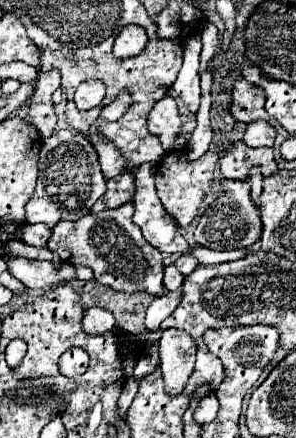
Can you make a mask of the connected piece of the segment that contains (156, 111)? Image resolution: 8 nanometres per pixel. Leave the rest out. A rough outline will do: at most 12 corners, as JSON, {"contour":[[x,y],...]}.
{"contour":[[170,95],[150,111],[148,131],[164,151],[182,133],[178,105]]}

